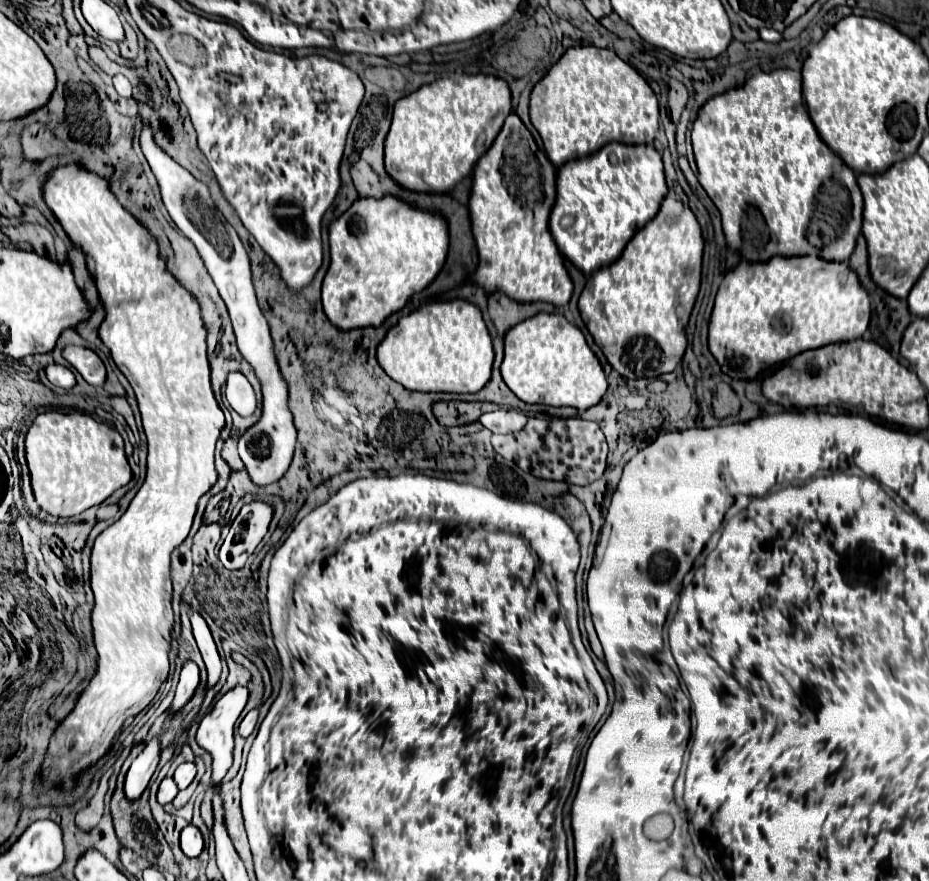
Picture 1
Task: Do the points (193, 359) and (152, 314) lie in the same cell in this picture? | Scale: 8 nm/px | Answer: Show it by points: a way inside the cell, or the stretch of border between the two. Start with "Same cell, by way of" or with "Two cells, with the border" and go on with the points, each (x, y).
Same cell, by way of (178, 333)

